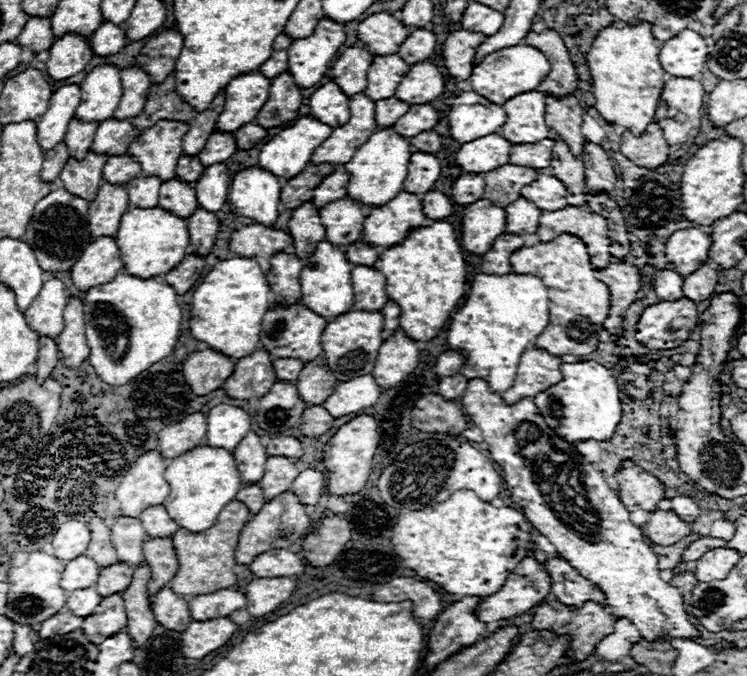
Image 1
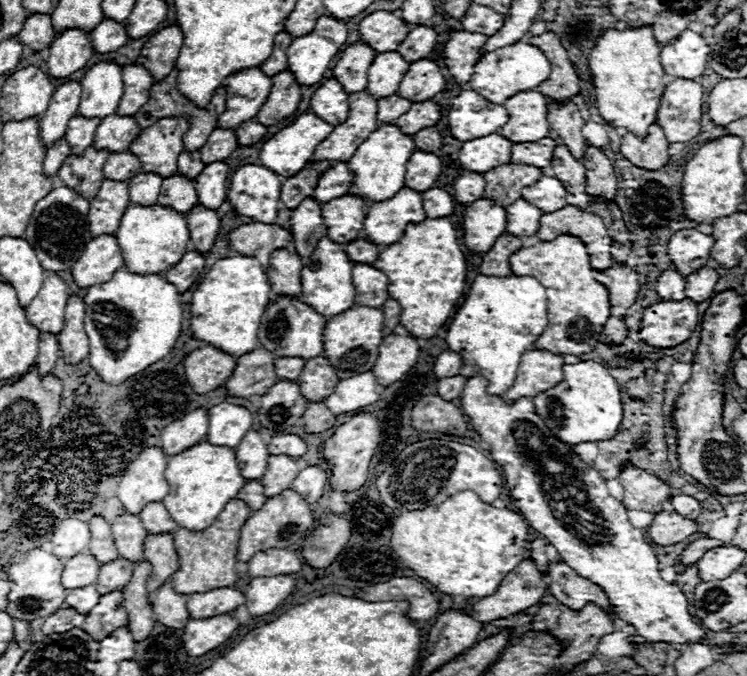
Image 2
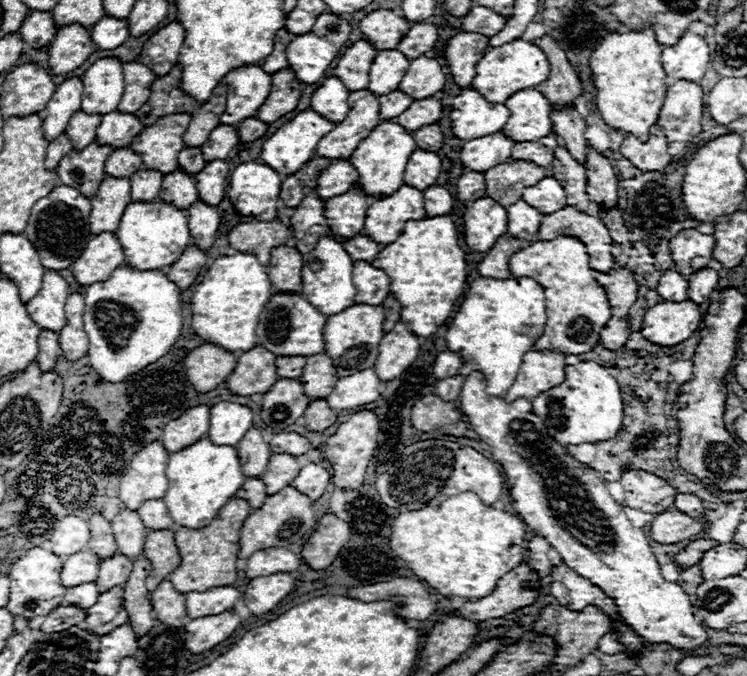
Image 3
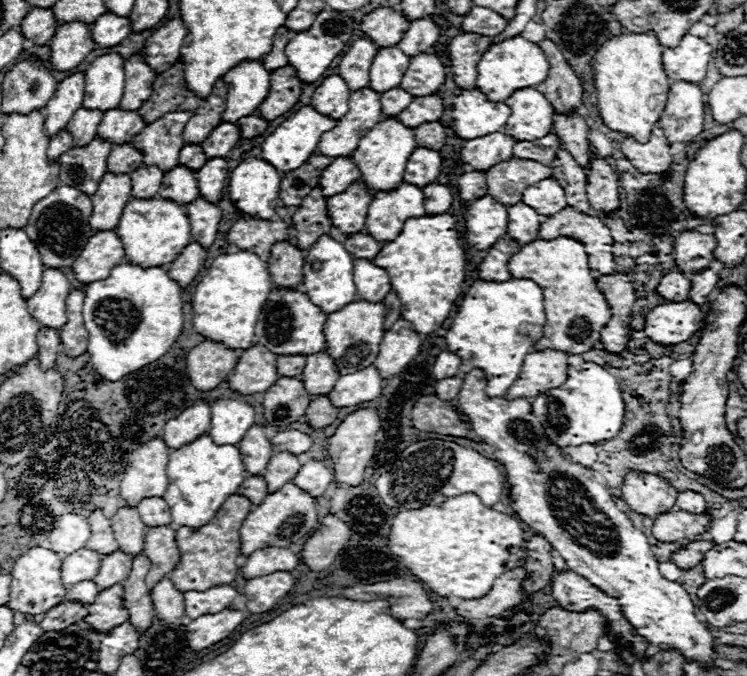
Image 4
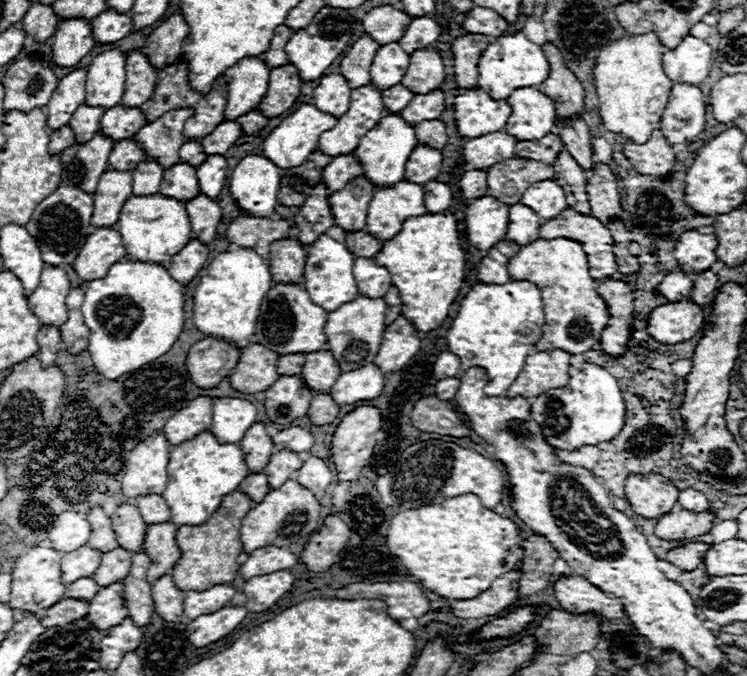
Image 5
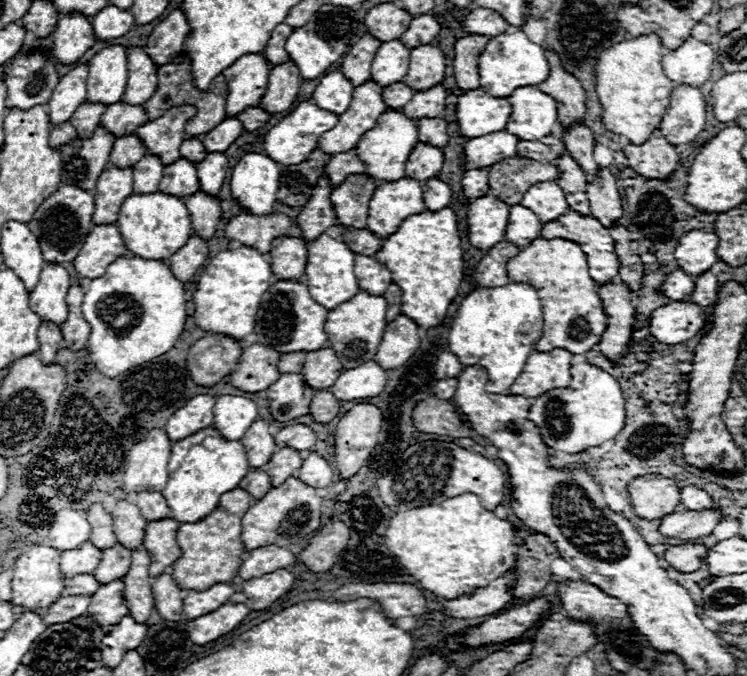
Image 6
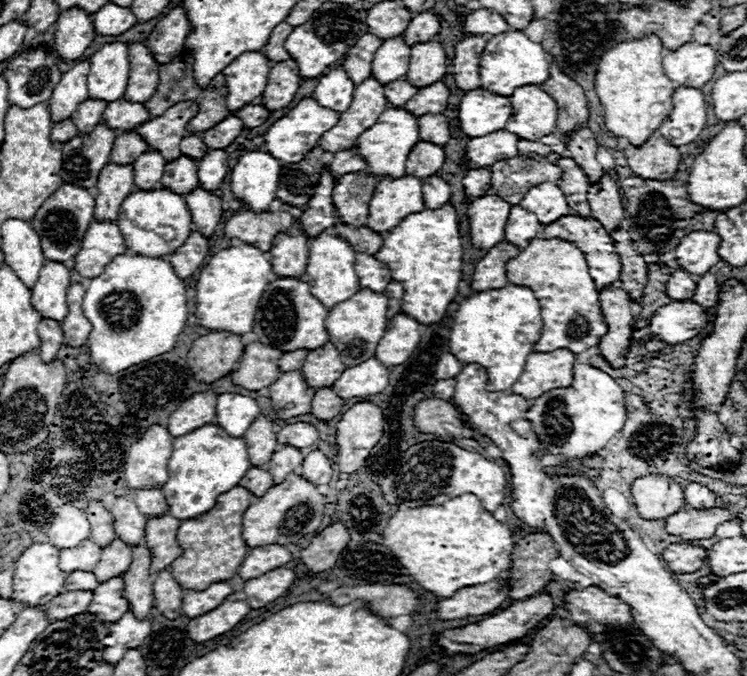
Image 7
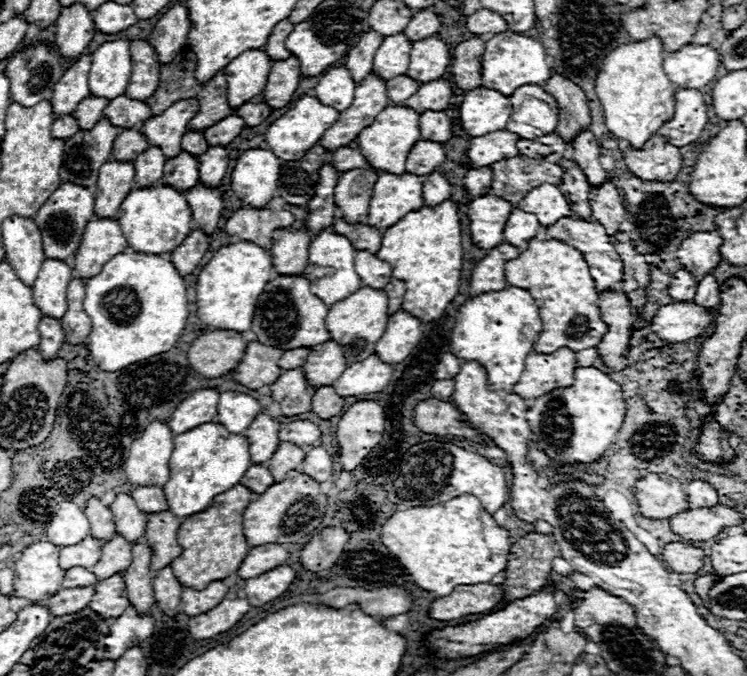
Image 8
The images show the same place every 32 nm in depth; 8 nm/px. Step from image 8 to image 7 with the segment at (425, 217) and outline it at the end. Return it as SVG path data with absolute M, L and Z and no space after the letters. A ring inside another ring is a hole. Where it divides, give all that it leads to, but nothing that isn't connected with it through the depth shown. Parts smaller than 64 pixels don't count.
M444 204L438 210L426 208L406 216L392 232L384 234L382 248L374 256L388 264L392 278L404 286L402 312L424 326L440 322L448 304L456 298L458 282L462 278L462 244L456 210L450 204Z

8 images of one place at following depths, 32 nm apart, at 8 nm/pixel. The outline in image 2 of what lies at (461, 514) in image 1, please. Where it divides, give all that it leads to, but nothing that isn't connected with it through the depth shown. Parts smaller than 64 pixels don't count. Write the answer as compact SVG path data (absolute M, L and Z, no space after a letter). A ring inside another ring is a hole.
M464 490L456 492L438 506L400 514L392 526L392 550L402 558L404 566L434 584L440 592L466 598L484 598L494 594L500 586L500 580L508 572L512 572L524 558L528 558L528 528L530 526L520 512L508 508L494 508L482 502L474 492Z

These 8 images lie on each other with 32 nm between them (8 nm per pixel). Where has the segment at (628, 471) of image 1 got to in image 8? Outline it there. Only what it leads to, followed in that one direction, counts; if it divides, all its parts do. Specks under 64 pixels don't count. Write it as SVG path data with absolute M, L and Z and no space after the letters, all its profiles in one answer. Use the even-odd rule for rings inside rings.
M650 474L634 484L640 514L646 518L668 518L688 510L684 486L664 474Z

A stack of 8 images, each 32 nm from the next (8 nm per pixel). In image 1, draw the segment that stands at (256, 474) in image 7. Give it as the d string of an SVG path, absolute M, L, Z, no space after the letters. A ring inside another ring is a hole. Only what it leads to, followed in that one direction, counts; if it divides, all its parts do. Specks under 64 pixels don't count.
M256 484L244 486L244 488L236 494L236 500L244 502L252 514L260 512L260 508L262 508L264 502L266 502L266 500L264 500L264 494L262 494L262 490L260 490L260 486L256 486Z

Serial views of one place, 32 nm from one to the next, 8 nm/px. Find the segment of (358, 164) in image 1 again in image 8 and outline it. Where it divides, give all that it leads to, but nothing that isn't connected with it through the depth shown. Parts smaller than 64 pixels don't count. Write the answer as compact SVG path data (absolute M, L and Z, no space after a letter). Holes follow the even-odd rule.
M388 106L388 108L384 108L384 112L380 112L380 116L374 120L374 124L370 124L368 128L364 128L364 132L360 132L360 136L358 136L360 152L366 156L370 168L374 172L378 172L378 174L380 172L390 172L390 174L404 174L406 172L404 164L406 164L408 152L420 140L418 118L420 118L420 114L412 112L410 108Z

